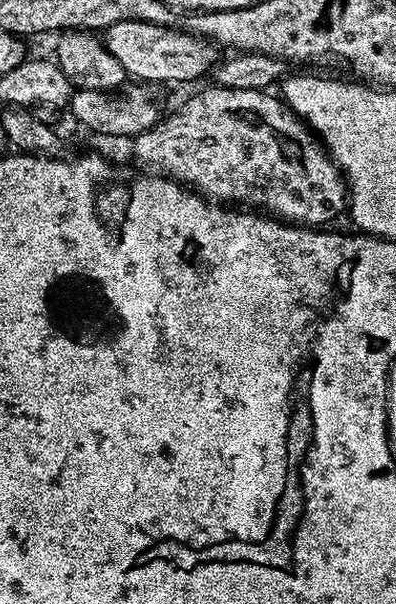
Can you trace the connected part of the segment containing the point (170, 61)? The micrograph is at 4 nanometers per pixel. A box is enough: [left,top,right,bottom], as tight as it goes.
[104,21,220,85]

